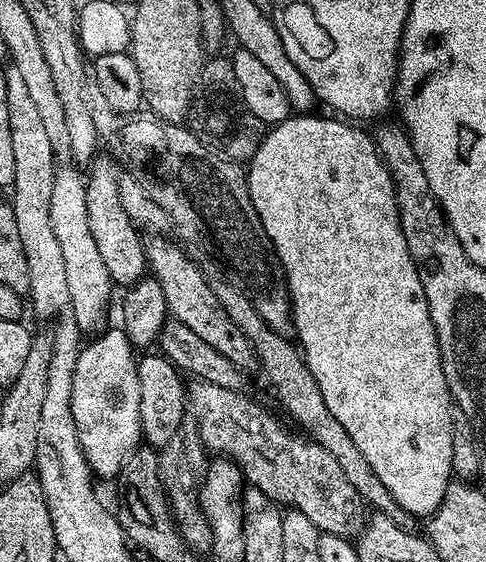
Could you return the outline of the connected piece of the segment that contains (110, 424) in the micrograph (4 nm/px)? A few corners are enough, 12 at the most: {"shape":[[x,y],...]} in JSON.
{"shape":[[104,329],[77,356],[71,411],[92,475],[140,445],[136,347]]}

